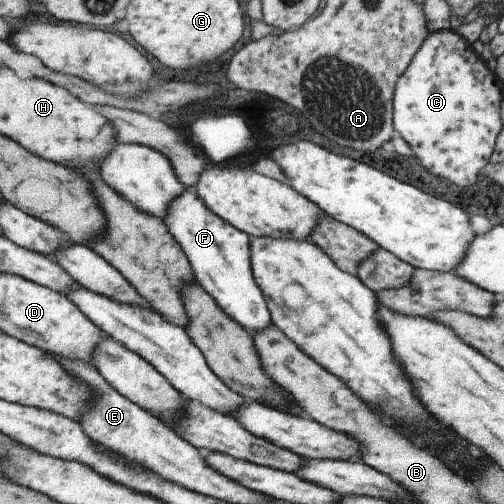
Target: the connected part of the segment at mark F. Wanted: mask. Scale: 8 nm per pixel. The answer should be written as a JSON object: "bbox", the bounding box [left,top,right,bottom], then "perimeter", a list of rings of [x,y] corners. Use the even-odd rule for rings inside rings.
{"bbox":[165,187,273,330],"perimeter":[[[193,187],[171,202],[165,224],[184,248],[201,288],[205,288],[217,300],[217,304],[225,308],[229,316],[233,316],[233,320],[249,330],[265,330],[273,324],[267,297],[253,274],[252,244],[248,233],[235,228],[213,212]]]}

